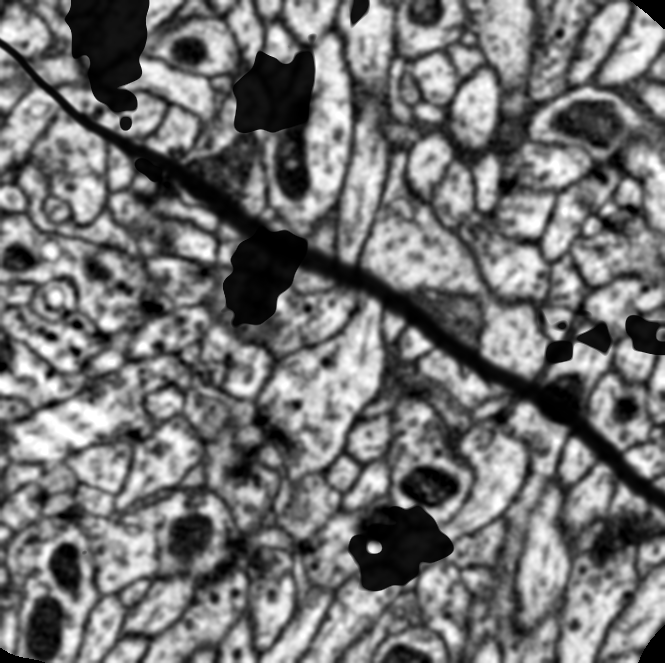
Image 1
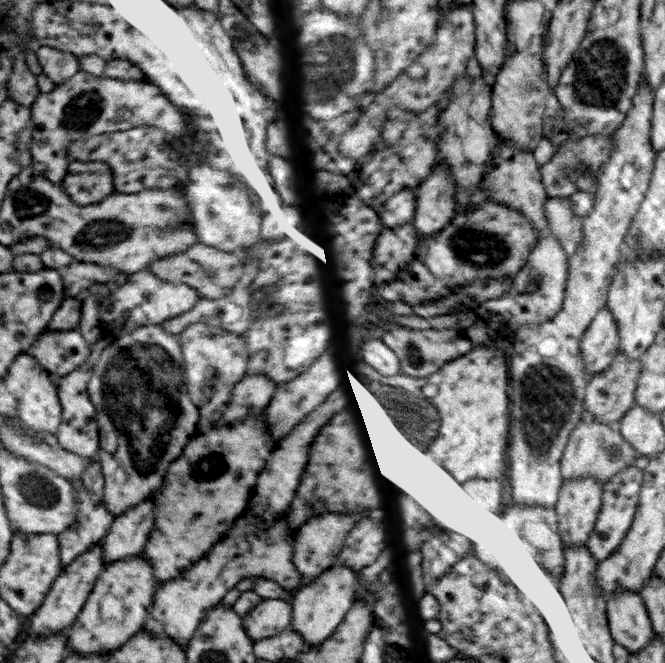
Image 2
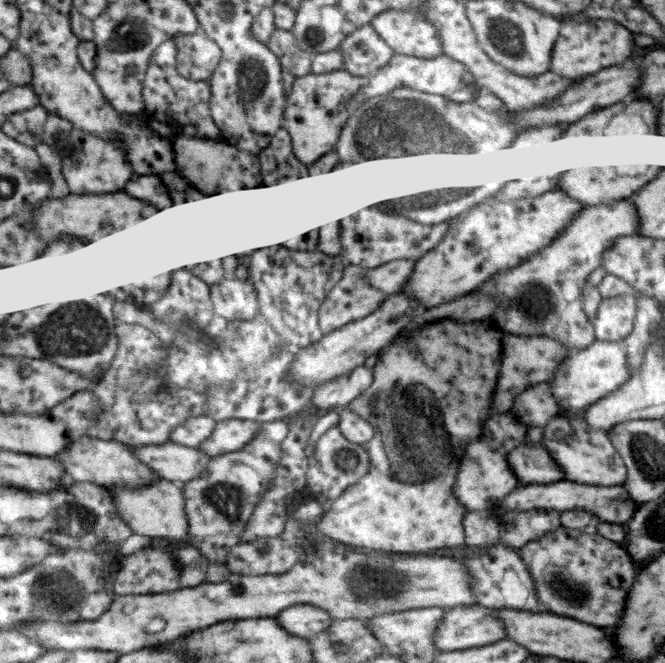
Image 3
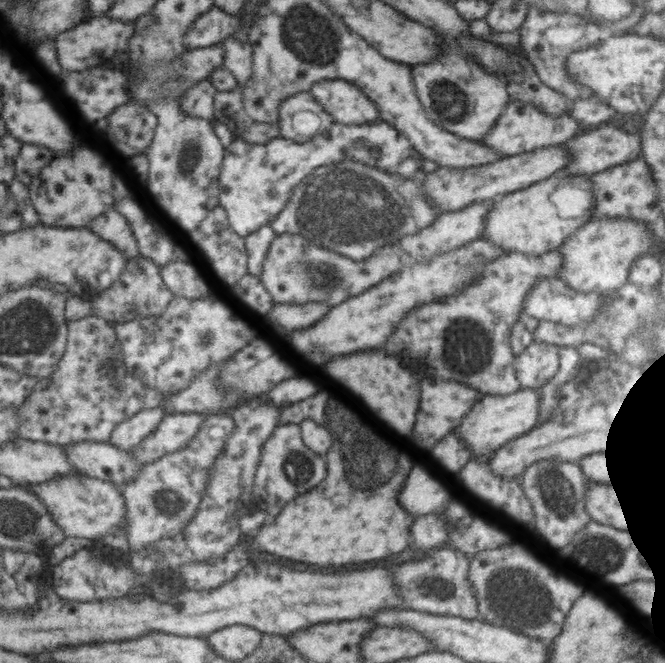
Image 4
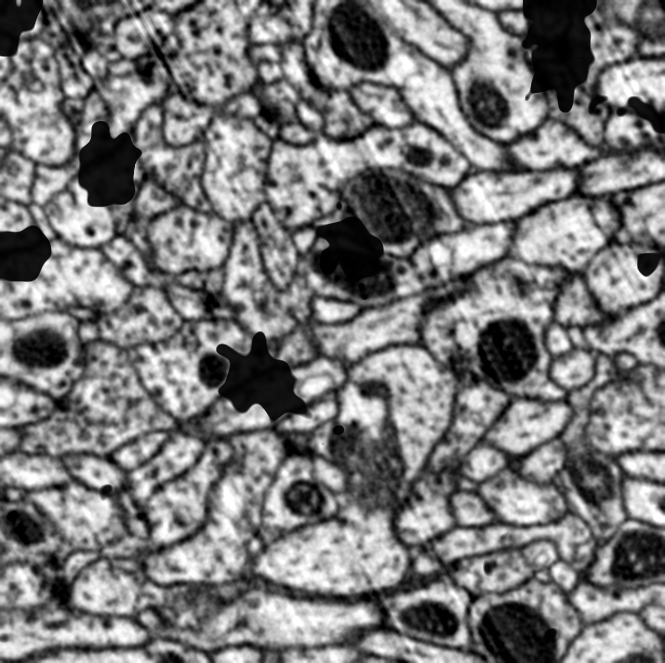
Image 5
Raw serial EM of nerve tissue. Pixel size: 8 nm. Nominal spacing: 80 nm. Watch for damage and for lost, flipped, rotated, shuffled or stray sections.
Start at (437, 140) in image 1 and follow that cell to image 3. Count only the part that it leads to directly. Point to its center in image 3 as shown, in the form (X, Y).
(524, 360)

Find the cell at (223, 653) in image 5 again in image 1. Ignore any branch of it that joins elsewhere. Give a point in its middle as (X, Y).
(579, 456)

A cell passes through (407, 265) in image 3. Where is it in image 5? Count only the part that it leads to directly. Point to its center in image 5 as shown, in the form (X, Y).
(329, 311)

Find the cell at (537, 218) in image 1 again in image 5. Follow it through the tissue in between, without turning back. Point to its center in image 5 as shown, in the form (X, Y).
(468, 510)

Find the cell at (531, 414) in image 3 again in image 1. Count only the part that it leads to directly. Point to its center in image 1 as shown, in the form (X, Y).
(455, 197)

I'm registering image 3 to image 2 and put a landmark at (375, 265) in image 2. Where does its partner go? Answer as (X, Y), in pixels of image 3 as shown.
(256, 422)

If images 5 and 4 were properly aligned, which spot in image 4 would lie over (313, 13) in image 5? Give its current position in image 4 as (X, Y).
(264, 13)

